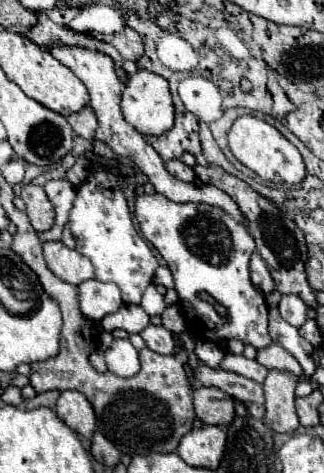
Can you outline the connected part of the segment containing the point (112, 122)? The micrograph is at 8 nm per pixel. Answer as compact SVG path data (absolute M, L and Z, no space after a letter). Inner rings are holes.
M49 47L49 51L53 53L55 59L59 59L63 65L67 65L87 87L89 91L89 105L91 109L95 111L97 115L97 121L99 121L99 133L101 133L101 139L105 137L105 143L117 153L117 155L127 155L145 175L147 179L151 181L151 185L155 187L157 193L165 195L167 199L175 201L175 203L187 203L187 201L193 201L193 203L207 203L207 205L213 205L213 207L219 207L223 209L225 213L229 213L237 223L245 225L245 217L241 213L241 209L237 207L237 203L227 195L223 193L221 189L213 187L213 185L197 185L197 183L185 183L177 177L173 177L165 165L163 165L163 159L157 155L157 151L145 141L145 137L141 133L137 133L135 127L131 127L123 115L121 115L121 107L119 107L119 101L121 101L121 83L115 75L115 67L113 67L113 59L109 59L107 55L101 55L97 51L89 51L89 49L79 49L79 47Z

